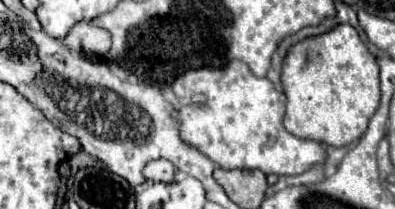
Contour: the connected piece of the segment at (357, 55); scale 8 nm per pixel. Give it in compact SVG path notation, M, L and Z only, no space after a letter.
M337 25L333 31L321 35L319 41L295 45L283 61L281 81L287 95L285 129L299 139L311 139L329 147L345 147L367 131L367 123L379 107L379 67L351 25Z

